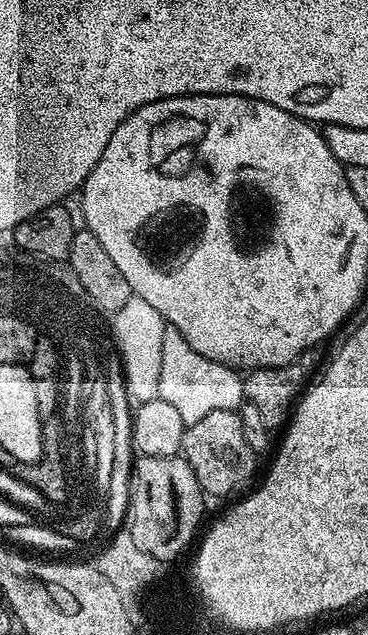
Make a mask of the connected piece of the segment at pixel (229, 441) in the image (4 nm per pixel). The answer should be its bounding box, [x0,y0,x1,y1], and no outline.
[180,410,256,497]

